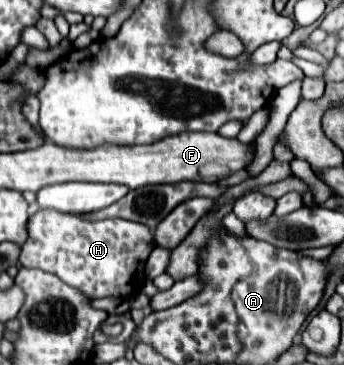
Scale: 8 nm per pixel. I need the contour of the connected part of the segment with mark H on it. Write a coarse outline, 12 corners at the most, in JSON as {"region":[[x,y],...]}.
{"region":[[39,210],[21,266],[89,298],[145,284],[153,230]]}

